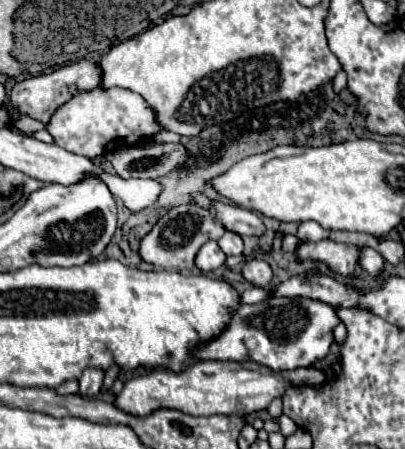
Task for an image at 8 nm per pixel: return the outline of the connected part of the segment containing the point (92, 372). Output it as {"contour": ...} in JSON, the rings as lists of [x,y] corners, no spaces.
{"contour":[[[85,368],[83,376],[79,378],[79,392],[81,392],[81,396],[91,398],[101,392],[101,384],[103,384],[103,370]]]}

